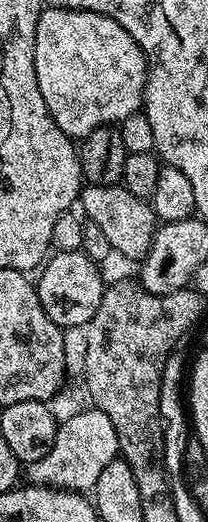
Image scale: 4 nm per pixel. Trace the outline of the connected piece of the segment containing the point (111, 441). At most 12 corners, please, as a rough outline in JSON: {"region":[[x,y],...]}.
{"region":[[88,407],[59,421],[33,485],[94,490],[119,456],[109,415]]}

